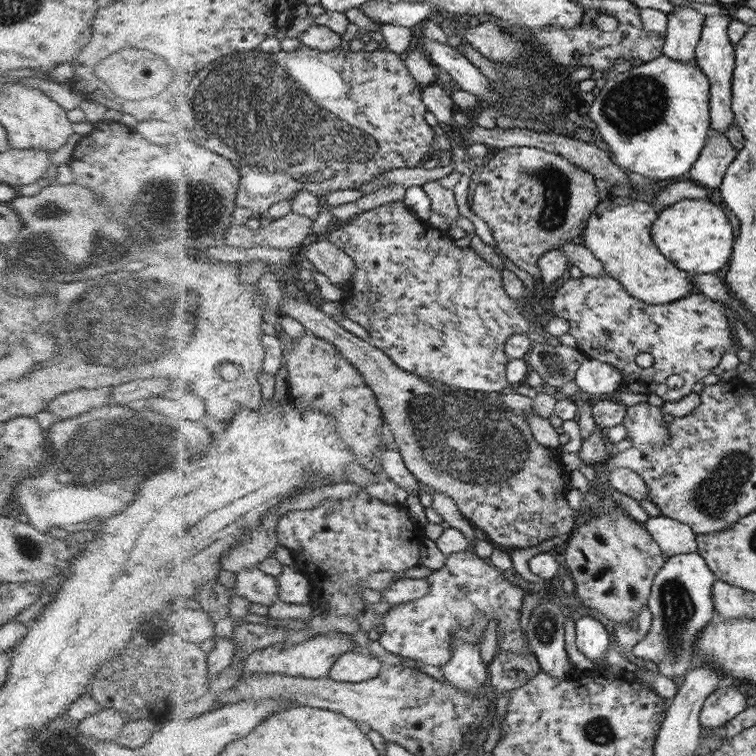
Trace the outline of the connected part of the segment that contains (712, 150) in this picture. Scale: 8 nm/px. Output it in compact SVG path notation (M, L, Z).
M711 129L698 162L688 171L688 178L702 187L719 188L727 168L737 157L738 152L726 135Z

